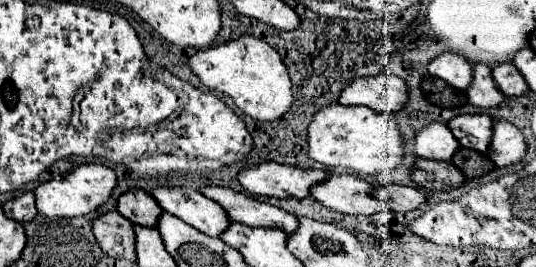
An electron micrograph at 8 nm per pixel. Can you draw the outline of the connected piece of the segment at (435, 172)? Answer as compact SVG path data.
M418 159L412 177L420 187L426 187L432 191L450 191L460 187L466 181L462 171L458 171L454 163L430 161L430 159Z

